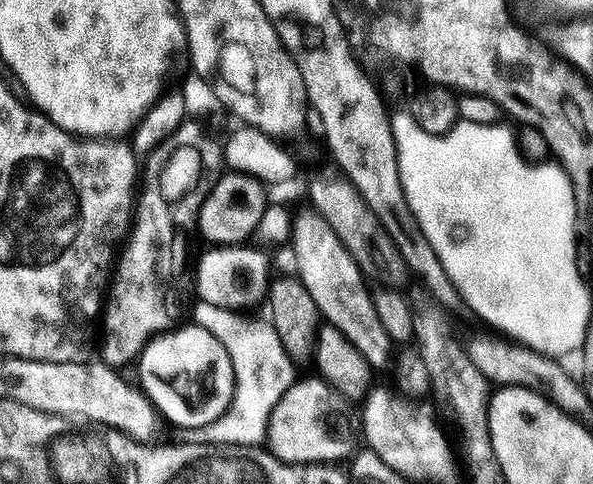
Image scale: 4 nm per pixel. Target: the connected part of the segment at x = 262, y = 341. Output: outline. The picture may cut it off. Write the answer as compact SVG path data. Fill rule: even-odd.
M195 300L193 304L193 324L204 327L206 331L212 331L212 335L216 335L216 339L220 339L220 343L224 343L224 347L232 359L234 394L232 395L232 403L228 407L228 411L224 411L224 415L220 415L220 419L208 423L204 427L196 427L189 430L189 440L195 445L261 446L266 439L268 421L272 415L272 411L276 407L276 403L280 403L280 395L284 395L284 391L288 391L288 387L294 385L296 380L296 374L294 374L296 362L290 358L288 351L284 351L284 343L280 343L278 333L269 322L265 320L262 320L263 322L248 321L244 318L247 316L244 316L241 312L225 309L224 307L215 307L213 303L204 303L203 301Z

